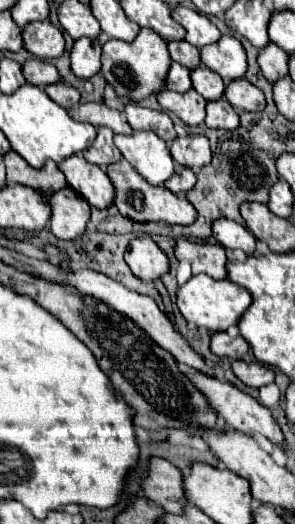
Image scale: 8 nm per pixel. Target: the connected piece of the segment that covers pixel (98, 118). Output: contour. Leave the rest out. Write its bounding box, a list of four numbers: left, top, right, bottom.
[70,103,132,135]

